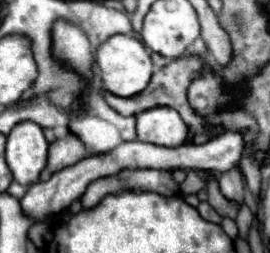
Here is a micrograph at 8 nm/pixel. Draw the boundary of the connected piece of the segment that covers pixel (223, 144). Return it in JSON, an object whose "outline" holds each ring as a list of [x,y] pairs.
{"outline":[[[233,131],[219,133],[203,145],[185,143],[185,145],[173,147],[173,149],[143,143],[143,141],[129,141],[129,143],[121,143],[119,147],[115,147],[107,153],[91,155],[91,157],[83,159],[81,163],[75,163],[73,167],[61,169],[49,181],[33,183],[19,203],[21,203],[25,217],[35,219],[35,221],[45,221],[45,219],[65,211],[75,199],[79,199],[91,181],[105,177],[105,175],[113,175],[121,169],[169,169],[169,171],[173,171],[173,169],[205,169],[211,173],[225,173],[231,169],[241,169],[241,153],[243,153],[241,133],[233,133]]]}

